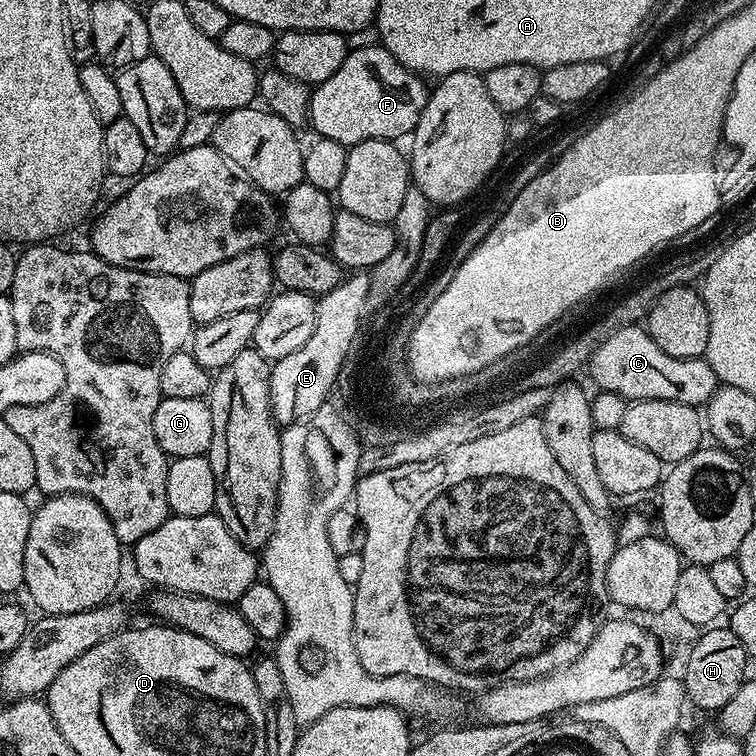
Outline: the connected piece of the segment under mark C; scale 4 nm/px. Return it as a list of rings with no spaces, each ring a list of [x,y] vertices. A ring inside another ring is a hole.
[[[640,324],[626,326],[625,329],[620,329],[616,334],[607,338],[606,342],[602,342],[588,360],[586,372],[592,375],[593,382],[597,384],[595,387],[599,391],[617,392],[623,400],[629,402],[634,400],[673,400],[693,406],[704,406],[707,405],[708,400],[718,387],[714,370],[708,365],[707,360],[703,358],[679,360],[666,354],[666,350],[662,350],[662,346],[658,346],[658,342],[654,342],[654,338],[650,338],[647,327]]]

